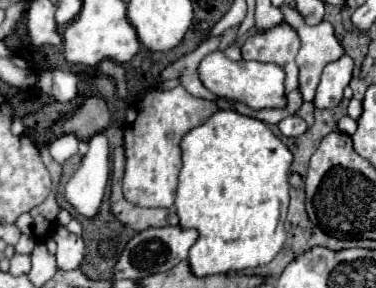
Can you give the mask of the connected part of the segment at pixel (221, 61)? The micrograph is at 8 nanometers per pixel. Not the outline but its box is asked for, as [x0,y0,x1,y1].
[197,51,285,109]

